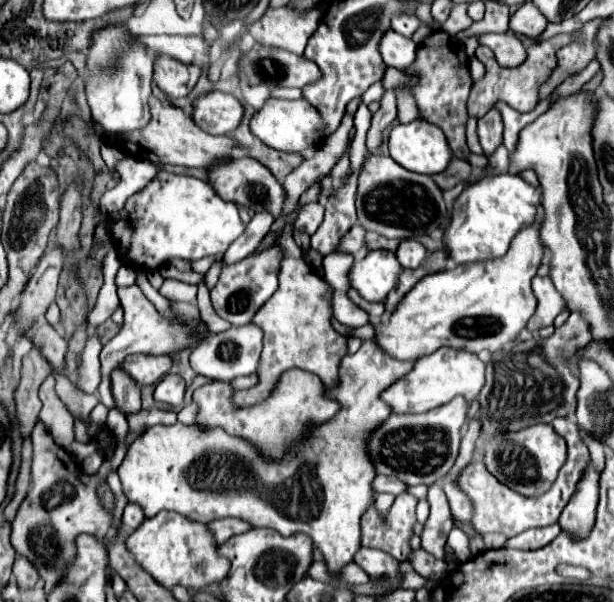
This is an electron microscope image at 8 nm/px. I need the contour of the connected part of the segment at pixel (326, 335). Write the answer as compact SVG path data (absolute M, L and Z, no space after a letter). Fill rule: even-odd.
M286 223L276 241L282 251L280 271L278 271L278 289L276 293L258 309L252 323L264 331L264 351L262 363L258 369L260 383L254 389L238 391L234 395L236 405L254 405L266 399L286 369L298 367L310 371L322 379L322 383L336 385L338 365L346 355L346 337L336 333L330 325L332 317L332 287L314 273L314 269L304 261L302 249L292 239L292 225Z

